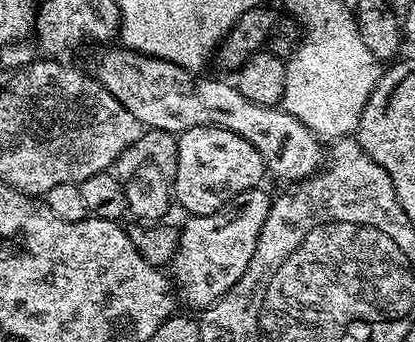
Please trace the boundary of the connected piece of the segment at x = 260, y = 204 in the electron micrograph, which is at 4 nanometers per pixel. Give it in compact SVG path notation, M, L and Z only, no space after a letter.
M265 188L248 190L235 196L231 205L214 214L194 214L186 217L185 227L180 227L177 235L177 251L171 263L171 278L179 287L179 298L189 306L208 308L223 297L247 272L247 264L251 264L251 256L255 256L255 248L259 244L259 234L263 232L263 222L267 220L267 212L271 205L271 194Z

